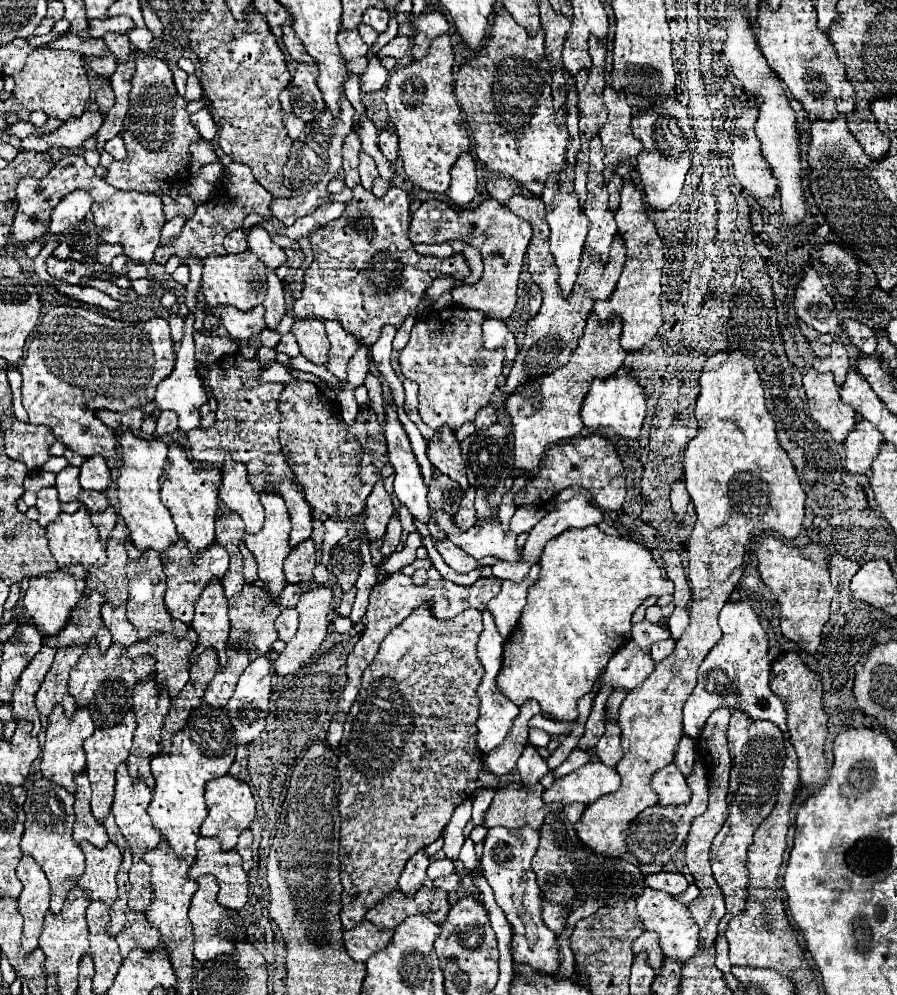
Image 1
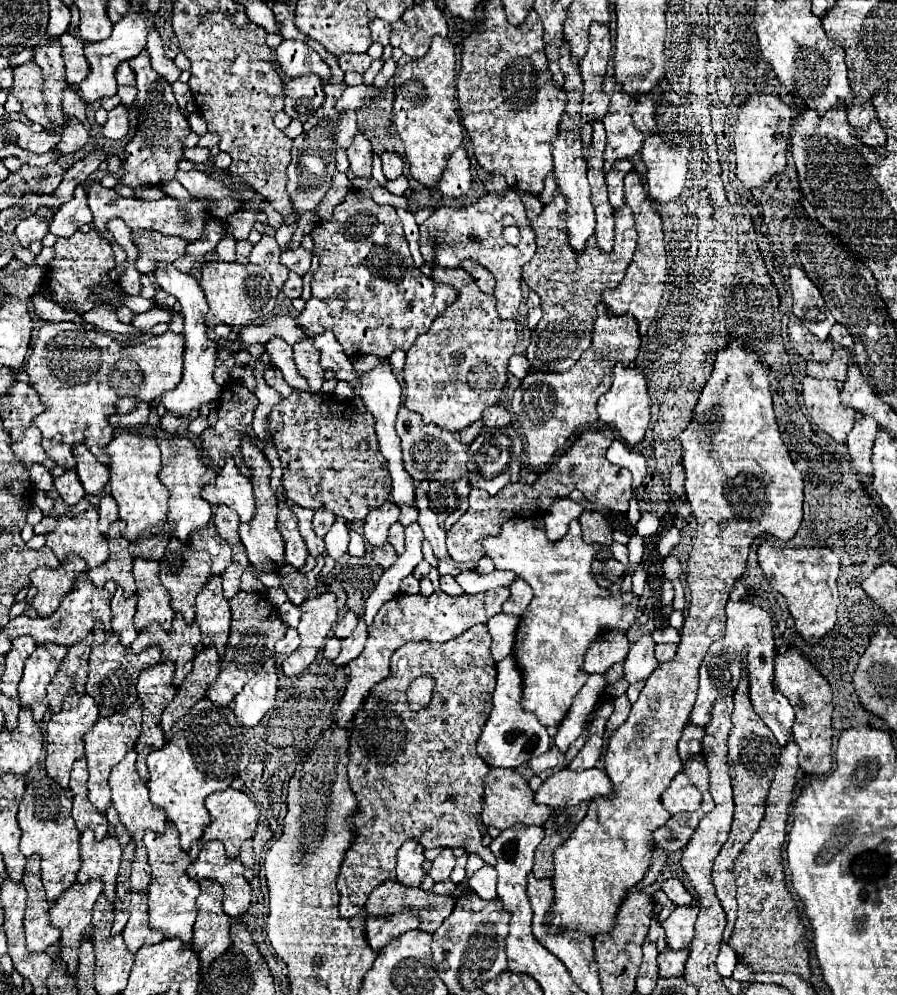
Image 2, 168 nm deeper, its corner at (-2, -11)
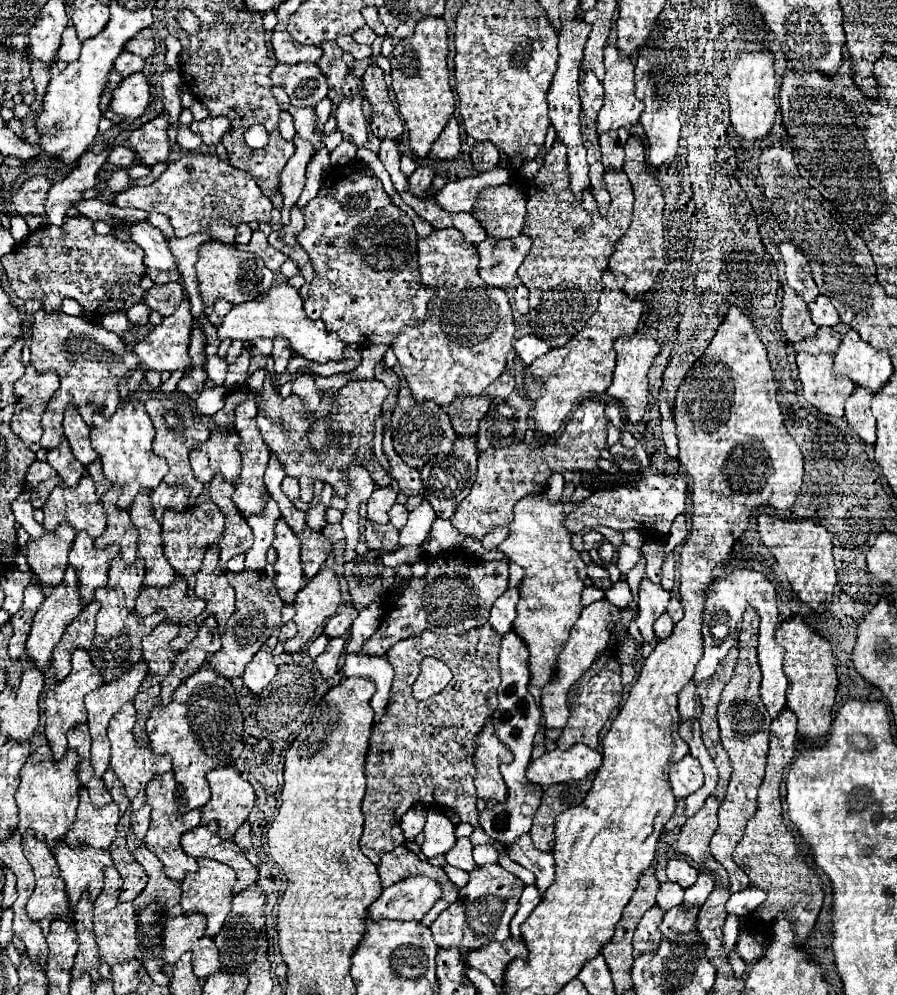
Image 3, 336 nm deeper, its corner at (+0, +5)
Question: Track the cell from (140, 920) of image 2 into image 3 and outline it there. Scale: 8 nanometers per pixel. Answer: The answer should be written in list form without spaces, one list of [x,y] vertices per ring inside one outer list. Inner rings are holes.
[[[141,844],[135,852],[135,860],[145,868],[147,872],[147,886],[145,890],[133,900],[135,906],[135,914],[143,912],[149,904],[157,904],[161,908],[161,912],[171,910],[175,904],[179,904],[181,898],[181,884],[179,882],[171,882],[165,872],[163,872],[163,864],[157,860],[157,856],[153,852],[149,852],[145,848],[145,844]]]

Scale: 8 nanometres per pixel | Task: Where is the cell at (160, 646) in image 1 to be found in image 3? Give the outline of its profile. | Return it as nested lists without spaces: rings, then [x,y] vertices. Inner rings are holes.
[[[177,576],[169,588],[141,588],[135,612],[139,616],[151,616],[157,610],[165,610],[167,622],[179,624],[179,636],[173,640],[173,652],[181,652],[197,634],[195,618],[205,608],[201,598],[187,594],[187,584]]]

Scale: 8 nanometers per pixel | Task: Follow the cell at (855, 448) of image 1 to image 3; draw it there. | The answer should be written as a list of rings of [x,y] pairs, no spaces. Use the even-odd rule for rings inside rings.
[[[855,388],[845,403],[845,418],[852,430],[863,442],[875,444],[875,418],[871,414],[873,394],[867,388]]]

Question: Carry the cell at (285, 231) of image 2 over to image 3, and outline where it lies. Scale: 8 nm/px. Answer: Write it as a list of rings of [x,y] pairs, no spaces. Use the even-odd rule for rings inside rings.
[[[293,138],[295,142],[295,156],[289,158],[281,172],[281,186],[279,192],[283,196],[283,210],[281,210],[281,222],[289,222],[289,210],[295,206],[295,202],[301,196],[301,190],[305,186],[305,166],[313,156],[313,146],[301,138]]]

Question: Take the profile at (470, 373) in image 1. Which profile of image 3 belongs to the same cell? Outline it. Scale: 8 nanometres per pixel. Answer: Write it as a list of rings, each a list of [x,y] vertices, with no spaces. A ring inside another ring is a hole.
[[[457,228],[433,230],[427,238],[419,238],[417,242],[419,254],[419,272],[421,284],[437,286],[439,292],[429,302],[427,318],[423,324],[415,324],[409,328],[401,328],[399,336],[393,340],[391,348],[401,364],[405,380],[411,388],[415,400],[435,400],[441,406],[451,404],[459,394],[477,396],[481,394],[493,380],[497,380],[507,362],[507,352],[513,346],[513,310],[505,290],[487,286],[479,276],[479,254],[477,248],[461,236]]]

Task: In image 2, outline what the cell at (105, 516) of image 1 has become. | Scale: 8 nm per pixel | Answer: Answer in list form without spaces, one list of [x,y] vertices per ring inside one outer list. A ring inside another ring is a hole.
[[[105,494],[99,500],[99,528],[109,528],[115,520],[117,520],[117,504],[111,494]]]

